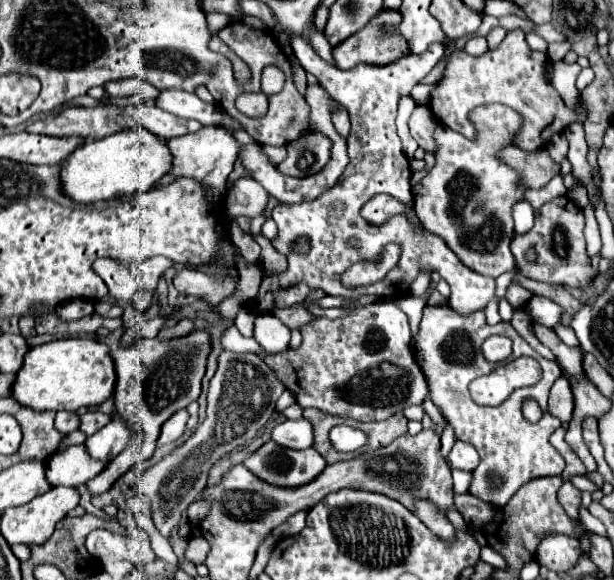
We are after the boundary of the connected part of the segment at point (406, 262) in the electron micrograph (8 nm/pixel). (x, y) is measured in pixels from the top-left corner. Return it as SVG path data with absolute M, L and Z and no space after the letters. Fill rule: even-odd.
M288 33L288 39L290 39L290 45L300 61L300 65L314 73L318 77L318 83L322 83L322 87L326 87L326 91L330 91L330 95L334 95L334 99L338 99L346 109L348 109L348 115L350 115L350 123L352 123L352 129L350 129L350 137L348 137L348 151L350 151L350 167L346 169L346 175L340 179L340 183L334 185L332 191L326 191L324 195L320 195L318 199L310 201L310 203L300 203L300 205L278 205L274 211L272 211L272 219L276 221L278 225L278 237L274 239L274 247L276 251L280 251L282 255L288 257L288 269L280 275L270 275L270 277L264 277L262 279L262 301L258 299L258 303L248 303L256 313L270 313L272 309L282 309L282 307L290 307L294 303L302 303L304 297L310 293L310 287L306 285L306 281L312 281L312 289L324 289L328 295L342 295L342 297L358 297L358 295L364 295L364 293L376 293L374 285L364 285L364 287L344 287L342 281L340 281L340 275L350 267L354 265L356 261L362 261L362 259L376 259L378 253L384 249L384 245L389 243L400 243L402 247L402 253L397 266L394 269L388 271L386 275L386 281L394 285L394 279L401 279L399 282L399 289L405 292L410 289L405 279L409 279L409 284L416 277L418 269L422 267L428 267L432 271L438 271L442 275L442 279L450 285L452 289L452 295L454 295L454 311L458 311L460 315L470 315L478 309L484 309L486 303L494 297L494 279L492 277L484 277L480 273L474 273L470 271L452 251L448 248L448 245L438 239L436 235L430 235L426 233L426 229L414 229L410 225L410 221L404 217L404 215L394 215L390 217L388 221L384 221L382 225L372 225L368 223L362 215L360 215L360 209L362 205L372 199L376 193L388 193L392 197L396 197L398 201L402 203L410 203L412 201L412 191L408 191L408 177L412 175L410 171L410 163L402 151L402 141L396 133L396 111L398 111L398 101L400 97L404 95L410 95L412 87L418 85L444 57L446 53L446 45L442 43L432 43L424 53L420 55L410 55L410 57L404 57L400 59L398 63L392 63L390 67L366 67L366 65L358 65L350 71L342 71L338 67L330 67L330 63L322 61L318 57L318 53L314 51L314 47L310 45L310 41L306 41L302 35L294 35L294 33ZM298 237L310 237L310 251L306 255L298 255L294 251L294 243ZM352 239L358 241L358 247L352 245Z

